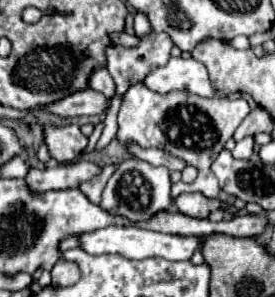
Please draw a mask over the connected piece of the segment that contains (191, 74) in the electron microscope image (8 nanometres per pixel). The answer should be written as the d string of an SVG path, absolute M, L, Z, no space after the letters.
M171 58L165 66L153 70L143 84L159 94L167 94L171 90L187 90L203 98L215 96L207 68L195 58Z

